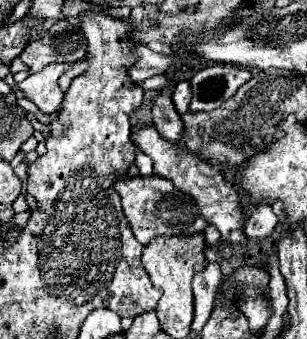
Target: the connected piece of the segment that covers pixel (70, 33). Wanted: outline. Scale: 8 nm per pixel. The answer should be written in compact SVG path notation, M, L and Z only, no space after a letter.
M58 21L54 23L54 31L44 35L42 39L28 43L28 47L20 53L20 59L26 67L36 73L48 63L74 63L86 55L86 37L72 23Z

